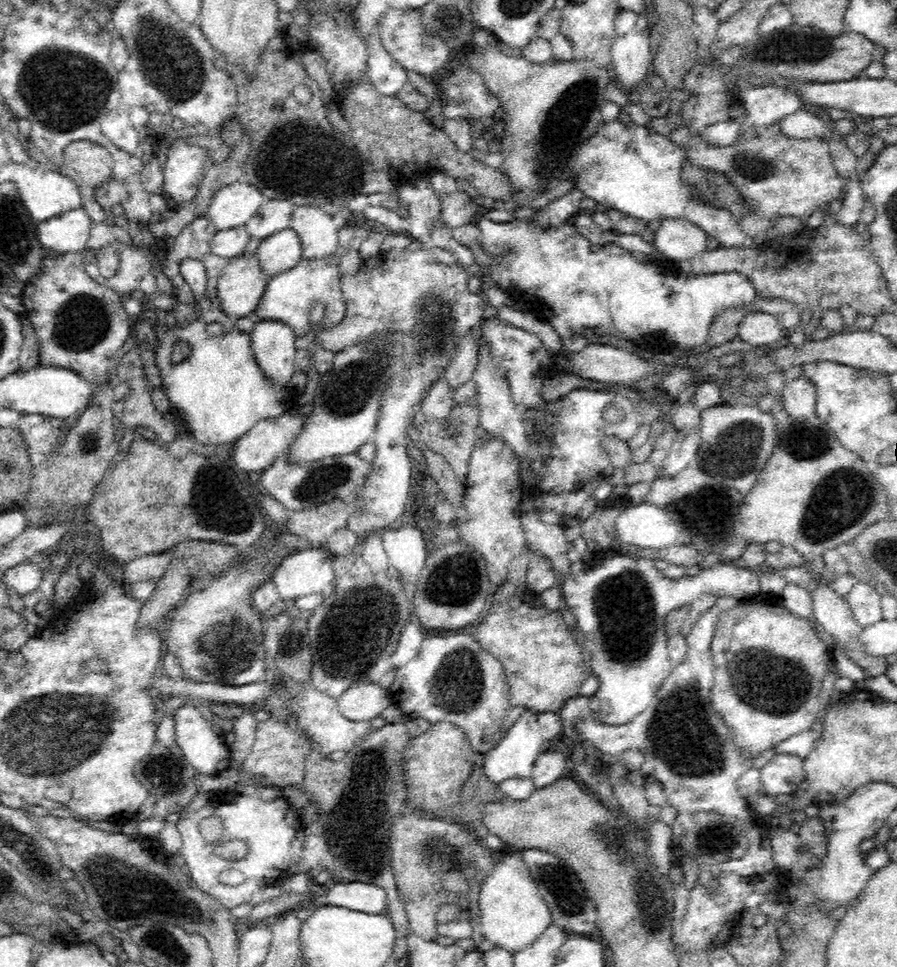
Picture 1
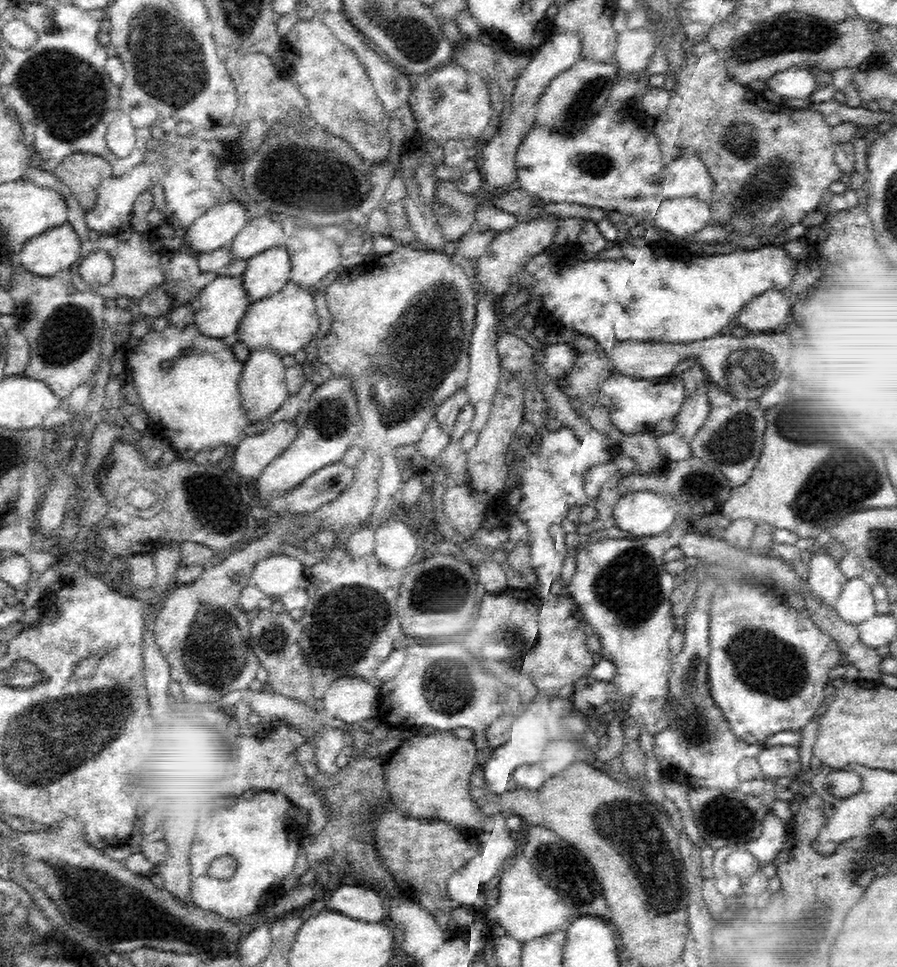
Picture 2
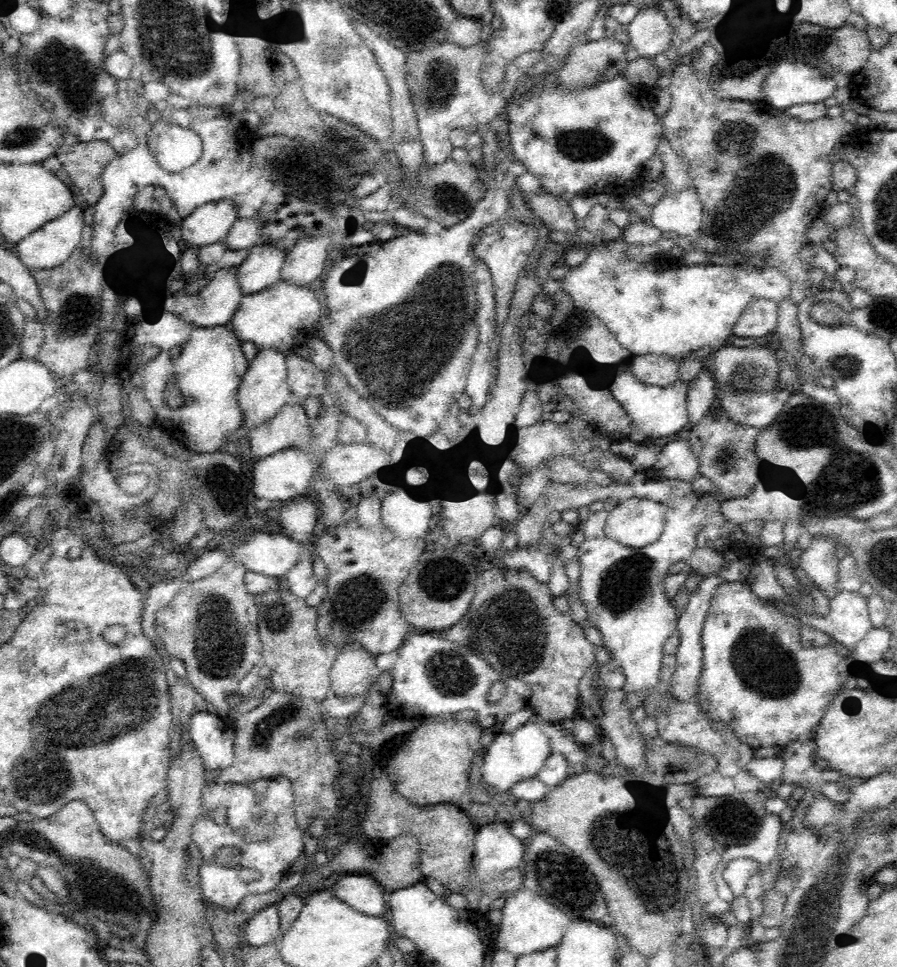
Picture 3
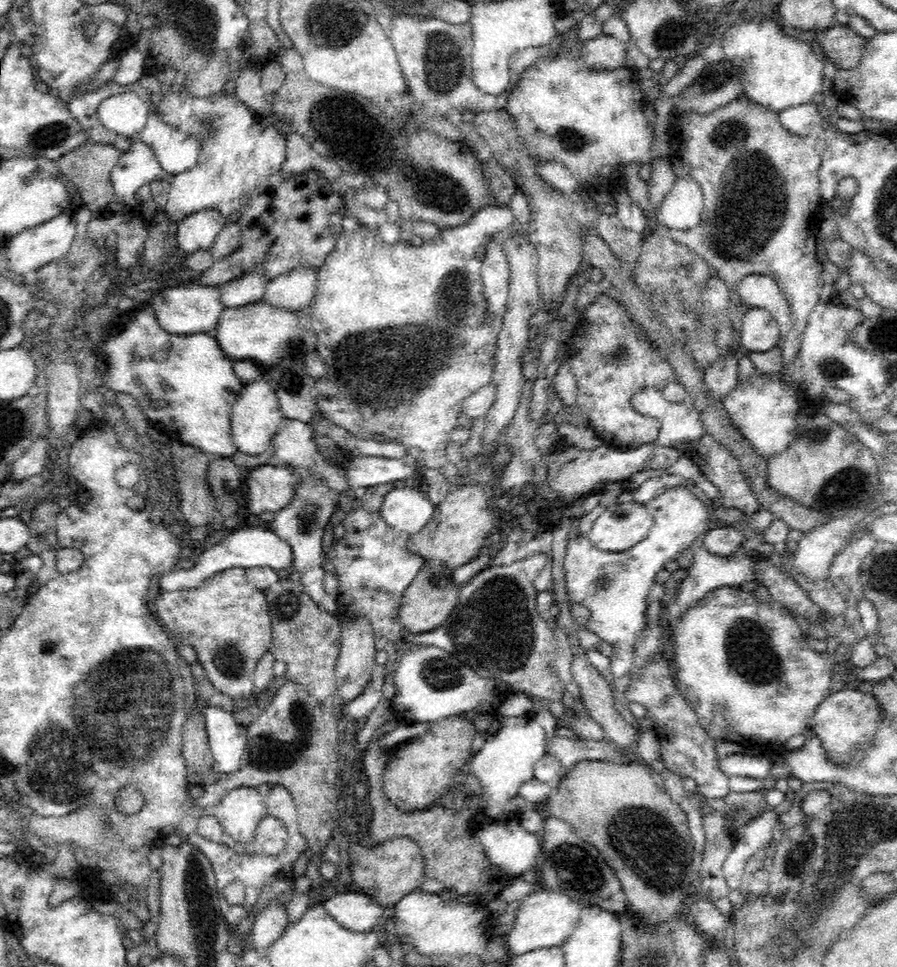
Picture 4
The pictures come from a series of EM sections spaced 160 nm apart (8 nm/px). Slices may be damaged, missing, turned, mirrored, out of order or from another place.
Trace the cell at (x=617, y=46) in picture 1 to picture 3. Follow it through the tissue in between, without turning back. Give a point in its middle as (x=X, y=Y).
(x=649, y=32)

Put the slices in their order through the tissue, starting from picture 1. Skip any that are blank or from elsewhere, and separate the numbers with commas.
1, 2, 3, 4

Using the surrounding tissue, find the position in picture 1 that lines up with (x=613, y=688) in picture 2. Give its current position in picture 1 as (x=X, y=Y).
(x=608, y=702)

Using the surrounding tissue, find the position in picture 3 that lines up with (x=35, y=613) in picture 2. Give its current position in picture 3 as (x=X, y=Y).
(x=38, y=602)

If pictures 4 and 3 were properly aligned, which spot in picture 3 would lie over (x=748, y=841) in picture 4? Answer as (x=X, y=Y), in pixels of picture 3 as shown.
(x=746, y=842)

